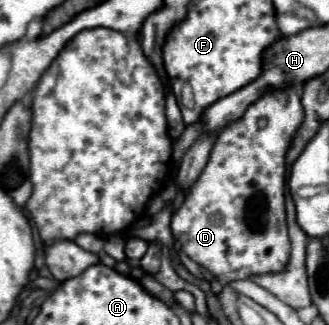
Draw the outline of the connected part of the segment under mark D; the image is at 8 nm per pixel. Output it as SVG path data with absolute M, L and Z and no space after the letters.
M293 86L269 92L257 102L253 102L243 114L243 118L229 124L217 134L205 170L193 184L183 206L173 214L171 230L173 236L181 242L181 250L189 254L193 262L207 268L223 284L229 284L233 280L245 280L257 274L283 272L283 268L287 266L291 244L285 220L285 154L301 122L303 106Z

